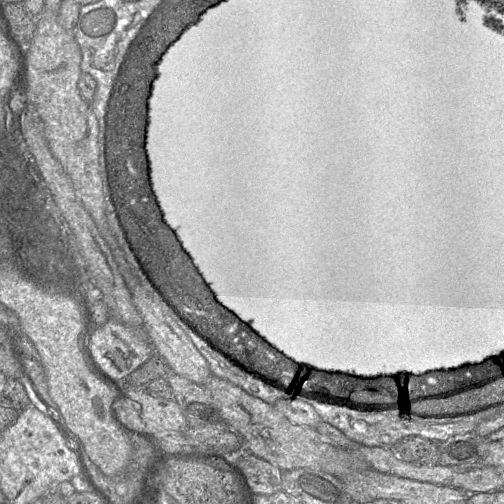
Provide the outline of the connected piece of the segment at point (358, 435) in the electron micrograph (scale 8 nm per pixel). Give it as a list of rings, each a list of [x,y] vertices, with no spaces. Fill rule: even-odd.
[[[306,399],[319,414],[322,421],[340,430],[350,440],[364,446],[390,449],[394,444],[406,436],[418,436],[432,442],[442,442],[456,435],[474,432],[483,420],[496,414],[495,406],[486,410],[457,417],[420,417],[398,408],[381,411],[363,411],[334,403],[320,403]]]

